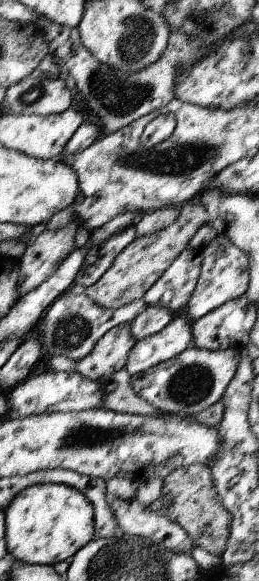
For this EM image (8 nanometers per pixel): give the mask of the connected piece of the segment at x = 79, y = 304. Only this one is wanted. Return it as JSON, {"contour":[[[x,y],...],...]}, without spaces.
{"contour":[[[67,291],[54,300],[42,316],[38,330],[42,333],[43,351],[47,351],[47,355],[65,356],[73,361],[82,360],[110,329],[132,322],[147,306],[141,299],[117,309],[106,308],[96,304],[85,293],[75,295]]]}

